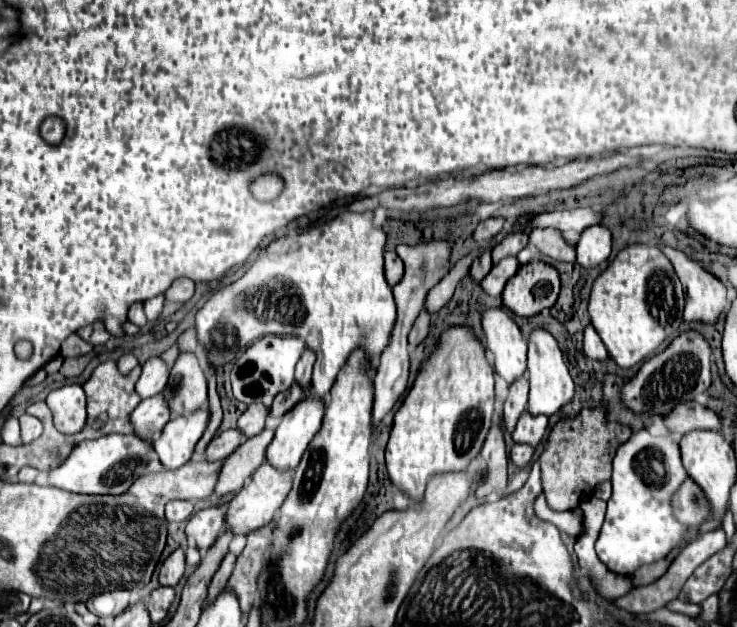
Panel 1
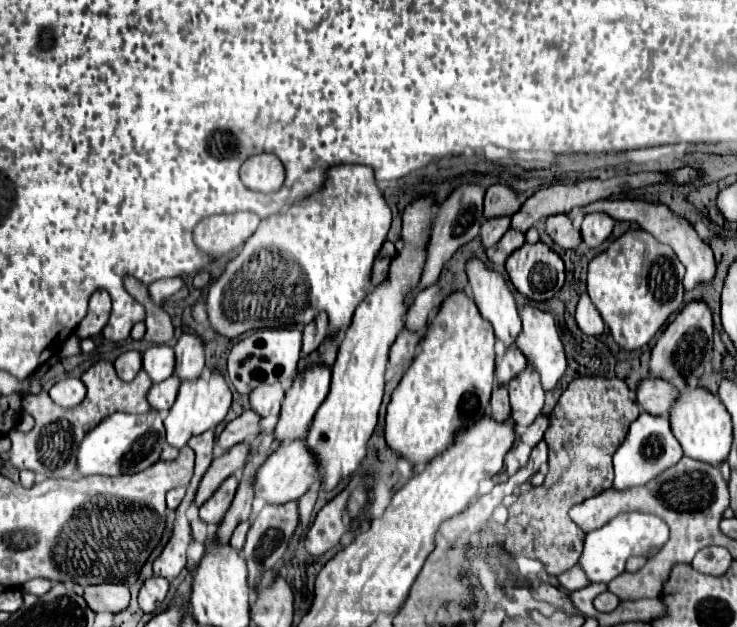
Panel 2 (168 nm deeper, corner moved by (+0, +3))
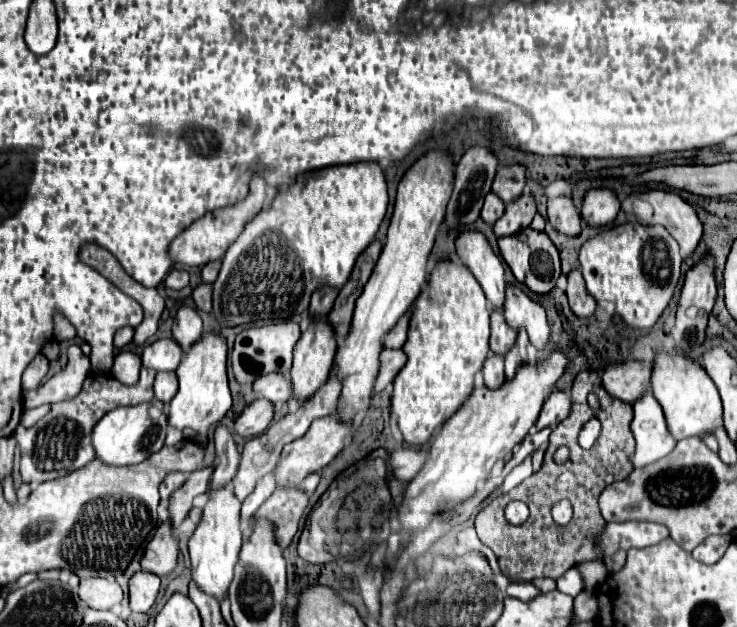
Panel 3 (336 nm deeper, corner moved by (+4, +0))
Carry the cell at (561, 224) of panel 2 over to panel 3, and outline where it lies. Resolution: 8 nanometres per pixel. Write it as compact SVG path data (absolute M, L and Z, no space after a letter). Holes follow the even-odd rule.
M566 195L548 199L548 221L558 233L564 233L568 237L580 235L580 225L582 225L580 213L574 207L572 199Z

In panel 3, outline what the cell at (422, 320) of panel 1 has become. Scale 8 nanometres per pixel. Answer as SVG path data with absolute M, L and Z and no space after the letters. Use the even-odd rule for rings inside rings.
M386 349L384 355L380 355L380 375L376 377L374 391L380 393L388 383L394 381L394 377L400 373L400 369L406 363L406 353L402 349Z

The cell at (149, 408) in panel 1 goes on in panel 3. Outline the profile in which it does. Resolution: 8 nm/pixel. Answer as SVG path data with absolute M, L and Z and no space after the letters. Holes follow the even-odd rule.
M158 373L154 381L154 395L162 403L170 403L178 391L178 379L174 373Z

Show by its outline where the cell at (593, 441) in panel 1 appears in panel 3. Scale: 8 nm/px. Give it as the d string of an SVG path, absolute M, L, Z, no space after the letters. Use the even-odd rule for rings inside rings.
M582 371L576 375L570 399L570 415L550 433L550 445L546 449L542 469L536 475L524 479L510 493L494 499L476 517L476 533L480 541L494 551L502 573L514 581L534 581L538 577L558 579L576 563L590 561L592 555L596 555L596 551L592 551L592 535L596 535L596 531L600 531L600 527L606 523L598 511L598 495L604 487L628 477L632 471L632 463L628 463L628 455L634 451L634 437L630 431L632 405L608 395L602 385L602 377L596 371ZM588 393L598 397L598 411L588 405ZM592 417L602 423L602 431L592 449L582 449L578 445L578 433ZM558 447L570 449L570 457L562 465L554 463L554 453ZM560 499L568 499L574 507L574 517L564 527L556 525L550 517L552 505ZM510 501L526 501L530 507L530 517L526 523L516 527L504 519L504 507Z

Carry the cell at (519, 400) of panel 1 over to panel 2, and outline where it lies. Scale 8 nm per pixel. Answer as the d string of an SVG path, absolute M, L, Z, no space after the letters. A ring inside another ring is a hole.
M506 348L504 354L496 360L496 382L508 384L524 368L526 368L526 358L522 356L520 348Z

